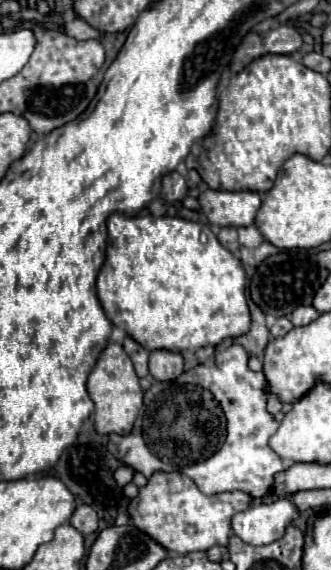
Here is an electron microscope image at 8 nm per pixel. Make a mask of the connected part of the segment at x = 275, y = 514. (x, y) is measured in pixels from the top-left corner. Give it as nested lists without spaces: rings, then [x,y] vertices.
[[[276,500],[272,504],[254,504],[232,518],[232,530],[252,546],[264,546],[280,540],[286,528],[300,518],[300,510],[290,500]]]

